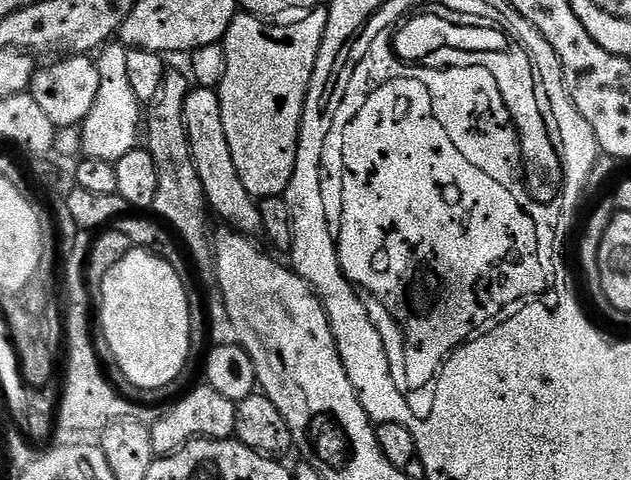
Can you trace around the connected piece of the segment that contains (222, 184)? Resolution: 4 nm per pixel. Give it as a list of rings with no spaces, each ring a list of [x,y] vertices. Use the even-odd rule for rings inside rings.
[[[191,88],[188,99],[184,99],[184,127],[188,131],[188,143],[192,151],[192,159],[196,163],[196,175],[200,175],[200,187],[204,187],[206,204],[231,229],[247,235],[254,235],[262,228],[258,201],[244,187],[240,179],[240,171],[236,171],[236,163],[232,163],[232,147],[228,147],[228,135],[224,132],[224,115],[220,107],[218,90]]]

